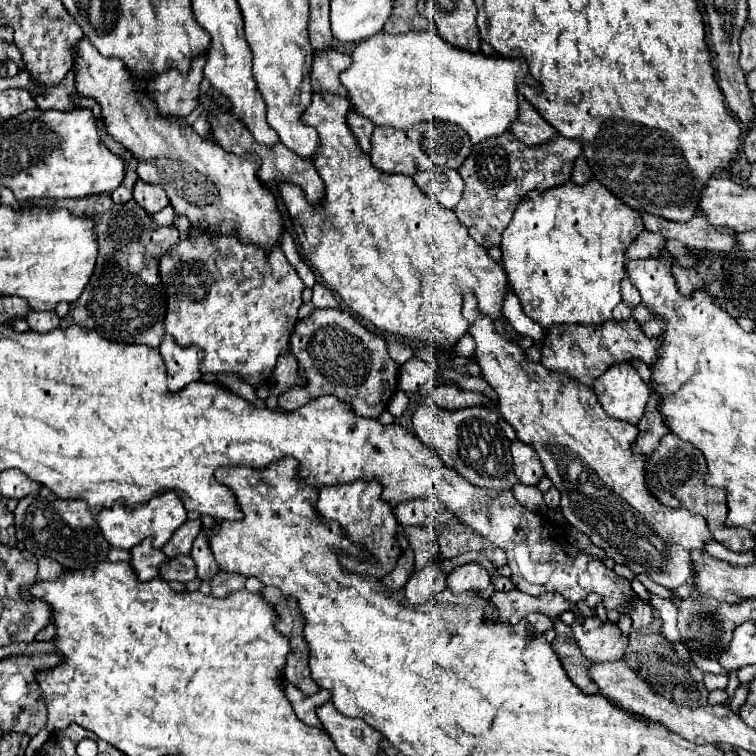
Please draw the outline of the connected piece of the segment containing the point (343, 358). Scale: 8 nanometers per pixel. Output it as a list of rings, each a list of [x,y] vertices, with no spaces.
[[[315,309],[309,317],[301,319],[291,335],[291,349],[299,361],[303,385],[279,397],[279,407],[285,411],[295,411],[319,395],[335,395],[347,401],[357,415],[379,417],[397,389],[399,365],[389,357],[385,339],[341,309]]]

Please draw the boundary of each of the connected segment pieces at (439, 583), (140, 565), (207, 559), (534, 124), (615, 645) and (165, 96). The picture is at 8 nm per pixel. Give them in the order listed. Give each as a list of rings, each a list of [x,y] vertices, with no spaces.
[[[429,563],[421,573],[413,573],[404,586],[407,602],[411,605],[425,603],[446,589],[446,578],[438,563]]]
[[[151,539],[135,545],[131,549],[131,567],[137,575],[137,579],[143,583],[155,579],[159,573],[159,561],[163,561],[163,557],[167,557],[167,555],[159,549],[153,549]]]
[[[201,515],[201,523],[203,523],[203,529],[197,537],[197,541],[193,543],[193,551],[191,551],[191,557],[195,559],[197,563],[197,577],[201,581],[209,581],[211,579],[211,573],[215,573],[219,567],[213,559],[213,553],[211,553],[211,547],[209,547],[209,537],[213,533],[213,529],[219,525],[217,519],[213,517],[207,517],[207,515]]]
[[[519,95],[519,105],[521,105],[521,115],[515,121],[515,125],[511,125],[511,133],[519,137],[519,141],[535,147],[535,145],[545,145],[559,135],[523,95]]]
[[[597,615],[593,617],[579,617],[571,625],[573,637],[583,651],[583,655],[595,663],[601,661],[619,661],[625,657],[627,637],[621,633],[621,629],[605,621],[601,623]]]
[[[205,57],[191,63],[189,73],[175,73],[175,69],[151,79],[143,89],[149,99],[157,103],[157,111],[165,117],[187,117],[199,105],[199,83],[203,79]]]

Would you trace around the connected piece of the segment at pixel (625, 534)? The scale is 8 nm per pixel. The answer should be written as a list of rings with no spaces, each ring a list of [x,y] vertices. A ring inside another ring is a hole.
[[[465,297],[463,315],[469,321],[469,333],[473,335],[477,345],[475,357],[481,367],[481,375],[499,395],[499,411],[505,421],[517,431],[517,439],[535,447],[545,475],[561,491],[561,511],[565,519],[577,531],[585,533],[593,541],[593,545],[601,547],[605,555],[615,563],[623,563],[635,573],[645,573],[651,581],[663,587],[675,589],[691,581],[695,577],[691,549],[703,549],[705,543],[713,539],[713,535],[707,529],[705,517],[693,515],[687,509],[665,507],[651,495],[645,483],[647,457],[635,455],[631,451],[637,435],[637,425],[609,417],[599,405],[593,389],[561,377],[561,373],[545,371],[543,365],[527,359],[527,355],[515,343],[511,343],[505,333],[499,333],[495,329],[491,319],[481,317],[481,313],[475,309],[475,297]]]

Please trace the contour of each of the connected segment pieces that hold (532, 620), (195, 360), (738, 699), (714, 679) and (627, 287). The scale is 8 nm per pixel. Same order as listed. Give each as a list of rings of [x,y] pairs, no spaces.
[[[531,613],[526,617],[528,624],[534,626],[536,636],[541,636],[547,630],[553,628],[553,620],[549,617],[539,614]]]
[[[165,333],[159,353],[167,367],[167,383],[171,391],[181,391],[189,383],[201,379],[199,363],[203,361],[203,351],[199,347],[179,347],[175,339]]]
[[[741,685],[741,687],[737,687],[737,691],[731,699],[731,705],[729,705],[731,711],[735,711],[739,715],[739,707],[745,703],[745,699],[747,699],[747,685]]]
[[[705,673],[703,675],[703,683],[709,691],[715,691],[715,689],[727,689],[727,675],[713,675],[713,673]]]
[[[627,277],[623,279],[623,289],[621,289],[621,293],[623,293],[623,301],[625,301],[629,307],[637,307],[637,305],[641,303],[641,295],[639,295],[637,287],[635,287]]]

